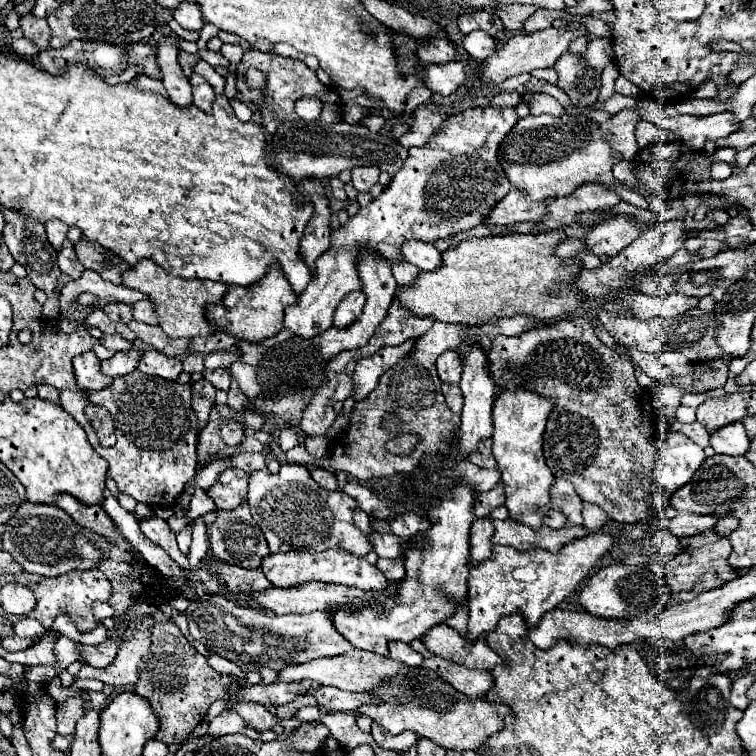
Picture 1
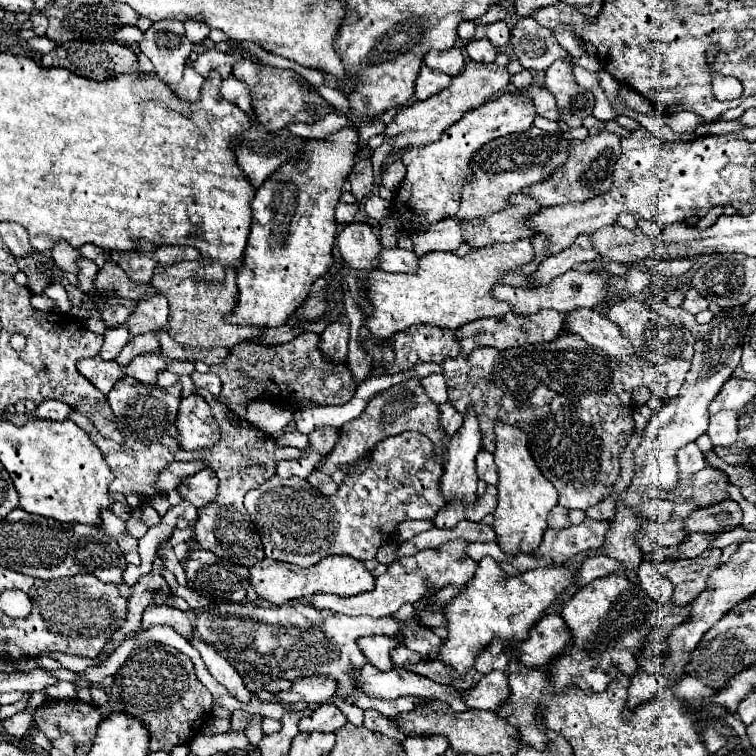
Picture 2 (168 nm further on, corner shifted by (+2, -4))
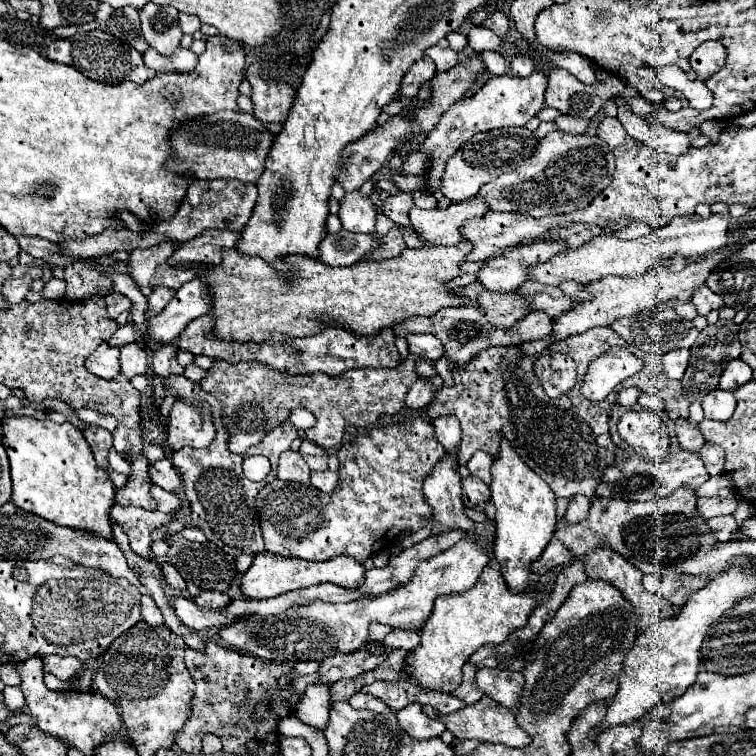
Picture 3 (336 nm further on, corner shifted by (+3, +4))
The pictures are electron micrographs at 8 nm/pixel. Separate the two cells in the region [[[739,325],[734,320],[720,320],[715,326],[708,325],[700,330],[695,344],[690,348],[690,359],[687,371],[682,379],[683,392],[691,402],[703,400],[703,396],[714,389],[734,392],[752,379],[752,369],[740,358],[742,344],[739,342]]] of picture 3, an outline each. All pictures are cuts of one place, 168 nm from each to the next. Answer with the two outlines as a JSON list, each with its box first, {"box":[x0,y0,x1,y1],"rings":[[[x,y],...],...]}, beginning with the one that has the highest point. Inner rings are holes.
[{"box":[682,320,742,402],"rings":[[[720,320],[715,326],[708,325],[704,330],[700,330],[695,344],[690,348],[690,359],[687,371],[682,379],[683,392],[685,397],[691,402],[703,400],[703,396],[714,389],[718,389],[721,374],[730,360],[740,358],[742,344],[739,342],[739,325],[734,320]]]},{"box":[718,358,752,392],"rings":[[[735,358],[725,366],[718,389],[734,392],[749,379],[752,379],[752,369],[741,358]]]}]

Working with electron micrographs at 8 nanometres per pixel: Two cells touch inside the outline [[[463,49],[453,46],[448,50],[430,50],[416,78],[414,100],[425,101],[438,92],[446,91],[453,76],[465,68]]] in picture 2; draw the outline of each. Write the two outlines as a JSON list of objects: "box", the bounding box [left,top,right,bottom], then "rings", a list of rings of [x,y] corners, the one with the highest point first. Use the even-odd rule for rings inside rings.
[{"box":[423,45,465,77],"rings":[[[454,45],[444,51],[430,50],[424,56],[423,65],[453,77],[465,68],[464,59],[465,53],[463,49]]]},{"box":[414,65,452,101],"rings":[[[422,65],[416,78],[414,100],[425,101],[438,92],[446,91],[452,78],[452,76],[447,76],[444,72],[432,70]]]}]

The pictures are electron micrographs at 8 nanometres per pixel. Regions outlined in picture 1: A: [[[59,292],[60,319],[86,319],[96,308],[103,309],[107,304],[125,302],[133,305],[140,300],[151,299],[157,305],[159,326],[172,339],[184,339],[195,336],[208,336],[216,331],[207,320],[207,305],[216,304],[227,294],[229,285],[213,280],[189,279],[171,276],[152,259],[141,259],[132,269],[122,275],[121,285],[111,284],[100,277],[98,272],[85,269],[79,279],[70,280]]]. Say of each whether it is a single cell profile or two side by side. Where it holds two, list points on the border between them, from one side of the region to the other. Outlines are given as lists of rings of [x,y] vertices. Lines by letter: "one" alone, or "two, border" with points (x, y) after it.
A: two, border (121, 285), (127, 285), (130, 288), (139, 290), (147, 296)

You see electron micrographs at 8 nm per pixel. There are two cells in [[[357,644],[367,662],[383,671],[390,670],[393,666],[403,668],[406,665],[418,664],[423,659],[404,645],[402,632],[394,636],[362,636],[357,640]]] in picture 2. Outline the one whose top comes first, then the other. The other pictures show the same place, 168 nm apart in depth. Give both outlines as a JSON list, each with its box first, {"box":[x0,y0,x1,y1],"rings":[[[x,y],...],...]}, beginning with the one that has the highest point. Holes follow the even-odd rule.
[{"box":[357,632,404,671],"rings":[[[402,632],[394,636],[362,636],[361,639],[357,640],[357,644],[367,662],[379,670],[386,671],[393,668],[391,650],[399,645],[404,645],[404,636]]]},{"box":[391,645,422,668],"rings":[[[399,645],[391,650],[391,660],[393,666],[396,667],[403,668],[406,665],[418,664],[422,659],[417,652],[410,650],[405,645]]]}]

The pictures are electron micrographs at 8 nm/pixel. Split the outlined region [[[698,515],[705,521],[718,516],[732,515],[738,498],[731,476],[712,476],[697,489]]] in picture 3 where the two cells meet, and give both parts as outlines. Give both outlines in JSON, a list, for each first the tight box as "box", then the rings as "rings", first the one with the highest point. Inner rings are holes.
[{"box":[697,476,737,498],"rings":[[[712,476],[697,489],[698,498],[737,497],[731,476]]]},{"box":[698,497,738,521],"rings":[[[737,497],[698,498],[698,515],[705,521],[718,516],[732,515],[738,503]]]}]

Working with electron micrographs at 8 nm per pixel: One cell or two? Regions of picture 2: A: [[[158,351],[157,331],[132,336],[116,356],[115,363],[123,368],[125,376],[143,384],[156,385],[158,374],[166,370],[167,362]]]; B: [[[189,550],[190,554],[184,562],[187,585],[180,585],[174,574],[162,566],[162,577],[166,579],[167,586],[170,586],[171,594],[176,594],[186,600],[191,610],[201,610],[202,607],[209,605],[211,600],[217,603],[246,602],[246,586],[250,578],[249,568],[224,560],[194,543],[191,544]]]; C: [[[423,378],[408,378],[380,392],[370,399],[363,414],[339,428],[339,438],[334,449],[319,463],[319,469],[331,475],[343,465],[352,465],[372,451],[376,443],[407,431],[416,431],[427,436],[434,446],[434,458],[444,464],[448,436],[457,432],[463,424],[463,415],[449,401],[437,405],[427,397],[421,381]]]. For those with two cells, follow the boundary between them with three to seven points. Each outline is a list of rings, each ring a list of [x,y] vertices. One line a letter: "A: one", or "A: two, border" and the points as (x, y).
A: two, border (157, 352), (142, 353), (134, 357), (123, 369)
B: two, border (187, 584), (198, 591), (210, 600)
C: two, border (439, 405), (439, 425), (447, 436)

